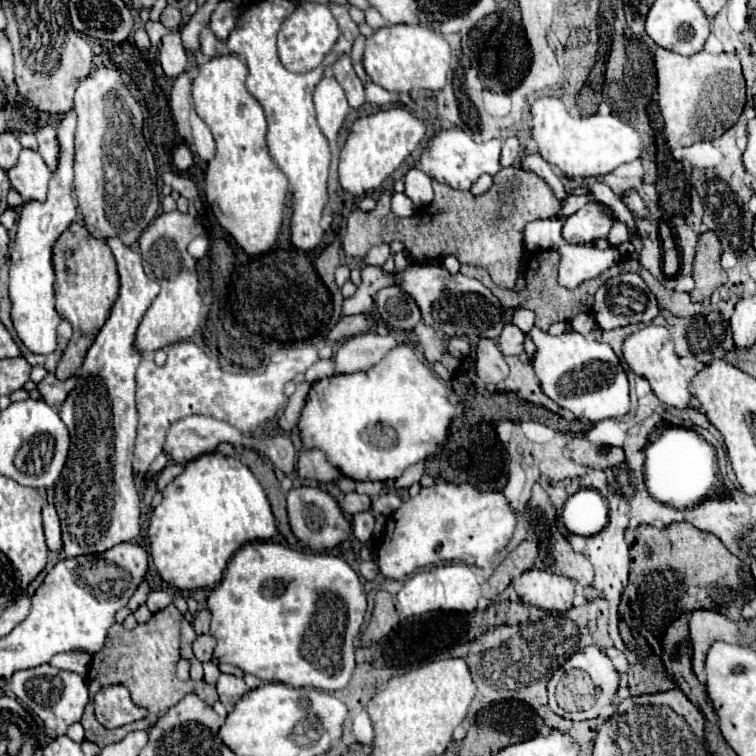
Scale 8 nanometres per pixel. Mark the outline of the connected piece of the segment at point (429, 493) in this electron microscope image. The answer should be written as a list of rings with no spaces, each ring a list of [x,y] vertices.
[[[438,482],[428,488],[420,488],[418,496],[404,502],[386,522],[386,534],[384,540],[376,552],[376,562],[380,566],[380,572],[386,578],[392,580],[404,580],[412,572],[416,572],[422,566],[436,564],[438,560],[460,560],[478,568],[486,568],[492,564],[494,556],[506,548],[516,528],[516,512],[508,504],[506,496],[498,490],[482,492],[470,484],[450,484],[450,482]]]

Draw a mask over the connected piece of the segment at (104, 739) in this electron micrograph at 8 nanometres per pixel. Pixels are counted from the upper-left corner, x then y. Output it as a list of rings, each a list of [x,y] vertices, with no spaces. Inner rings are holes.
[[[170,604],[164,610],[156,612],[152,616],[150,622],[146,624],[138,624],[132,630],[126,630],[122,624],[112,624],[106,636],[106,644],[104,648],[92,656],[92,664],[90,664],[90,672],[88,672],[88,680],[90,680],[90,702],[84,708],[84,716],[80,720],[80,724],[86,730],[86,740],[98,744],[100,748],[112,744],[112,742],[120,742],[130,730],[148,730],[150,726],[154,726],[154,722],[164,716],[176,702],[180,702],[180,698],[184,698],[184,694],[194,692],[198,694],[206,704],[214,704],[218,700],[216,688],[212,684],[206,682],[194,682],[194,680],[178,680],[176,678],[176,662],[180,660],[180,622],[182,622],[182,614],[180,610]],[[112,652],[120,652],[120,660],[118,664],[110,660],[108,654]],[[108,684],[124,684],[130,692],[132,692],[132,700],[138,706],[144,706],[150,714],[148,720],[138,720],[134,724],[116,728],[116,730],[106,730],[96,718],[94,718],[94,694],[98,688],[108,686]]]

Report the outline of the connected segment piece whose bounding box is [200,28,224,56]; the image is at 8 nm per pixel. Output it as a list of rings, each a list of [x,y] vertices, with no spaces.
[[[204,28],[202,30],[202,52],[204,54],[216,54],[216,52],[220,52],[220,48],[222,48],[222,44],[224,42],[216,42],[216,36],[212,34],[212,30],[208,30],[208,28]]]

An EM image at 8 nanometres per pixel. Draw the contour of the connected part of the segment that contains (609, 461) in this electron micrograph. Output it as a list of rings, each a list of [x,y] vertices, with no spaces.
[[[574,438],[570,444],[570,454],[578,464],[606,470],[624,462],[624,450],[612,446],[594,446],[586,438]]]

